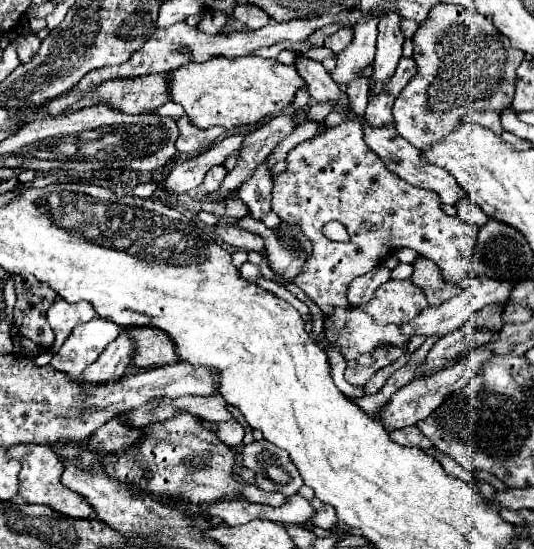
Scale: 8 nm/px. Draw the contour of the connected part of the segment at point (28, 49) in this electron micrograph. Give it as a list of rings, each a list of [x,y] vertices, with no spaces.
[[[37,35],[21,37],[21,39],[19,39],[19,43],[17,43],[17,55],[19,55],[21,63],[31,61],[31,59],[37,55],[39,47],[41,47],[41,39],[39,39]]]

